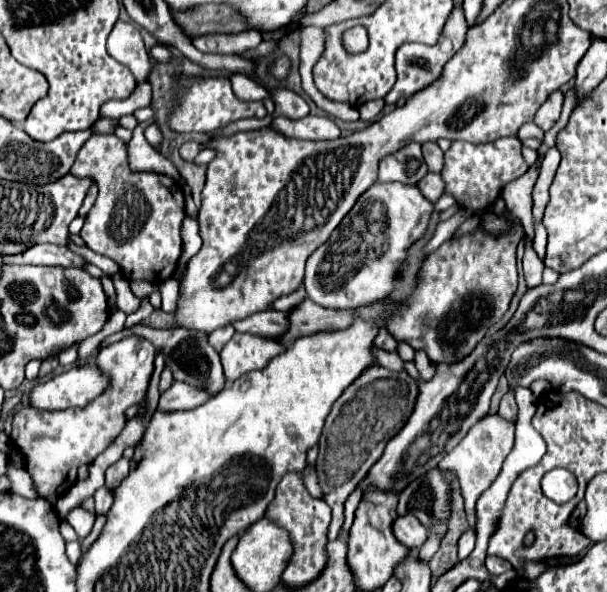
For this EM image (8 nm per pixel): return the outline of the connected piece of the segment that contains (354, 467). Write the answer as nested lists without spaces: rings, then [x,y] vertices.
[[[369,365],[343,395],[335,401],[325,419],[319,439],[319,455],[315,471],[323,491],[323,501],[331,507],[333,517],[329,525],[329,541],[335,541],[343,525],[343,503],[365,479],[371,465],[381,457],[383,447],[395,437],[415,409],[419,383],[407,371],[391,371],[379,365]]]

